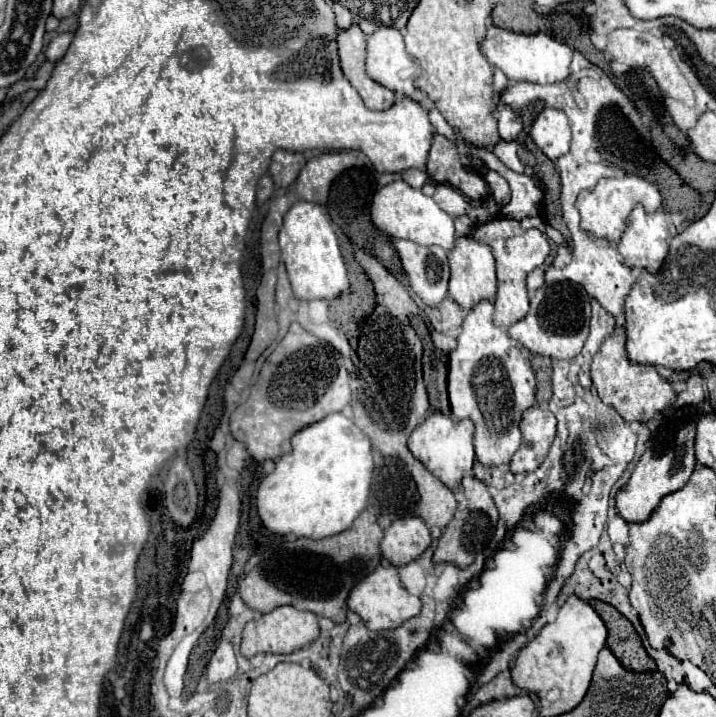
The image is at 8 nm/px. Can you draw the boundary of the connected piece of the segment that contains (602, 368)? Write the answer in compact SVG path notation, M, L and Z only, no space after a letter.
M615 329L601 345L599 353L595 355L591 363L591 379L593 385L605 405L611 405L623 421L639 421L649 423L655 413L665 409L673 399L675 391L671 389L671 383L665 381L653 365L635 365L627 359L625 353L625 329Z

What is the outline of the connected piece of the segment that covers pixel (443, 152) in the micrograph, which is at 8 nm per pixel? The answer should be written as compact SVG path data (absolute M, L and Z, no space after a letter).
M433 133L433 145L427 157L427 175L435 183L447 183L451 187L455 187L457 183L457 189L463 195L467 195L467 181L483 181L483 179L475 173L463 173L463 171L459 171L461 175L455 175L455 165L461 165L455 145L447 141L447 137Z

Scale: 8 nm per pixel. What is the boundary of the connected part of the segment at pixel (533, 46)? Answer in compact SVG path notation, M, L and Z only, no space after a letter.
M489 25L485 39L479 45L483 57L497 69L501 69L509 81L531 81L531 83L559 83L569 77L569 65L573 57L573 49L565 43L553 39L545 33L523 35L501 29L497 25Z

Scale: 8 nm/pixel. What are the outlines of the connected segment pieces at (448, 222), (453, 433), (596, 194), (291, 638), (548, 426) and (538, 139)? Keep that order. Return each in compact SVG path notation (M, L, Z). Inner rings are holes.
M403 179L375 191L375 197L371 201L371 221L381 233L397 239L409 239L419 245L439 245L447 251L455 245L453 217L441 211L433 197L427 197L419 189L413 189Z
M431 413L409 437L409 451L439 477L451 491L461 489L461 479L471 473L475 451L473 451L473 423L469 419L453 421L443 413Z
M625 175L619 179L601 179L593 189L587 189L587 191L579 193L579 197L577 197L577 209L581 213L581 229L599 239L619 241L619 237L623 235L627 217L635 205L643 205L647 209L647 213L657 211L661 207L659 189L653 183L649 183L637 175Z
M283 605L283 607L275 607L269 613L263 613L259 619L249 621L245 625L241 639L241 655L249 659L257 653L291 653L295 649L313 643L317 637L319 637L319 623L315 613L299 611L293 605Z
M533 405L523 413L521 421L523 445L511 459L513 473L529 473L543 463L555 439L555 427L557 419L549 409Z
M543 109L537 115L529 135L551 161L557 161L569 151L571 129L567 123L567 115L561 109Z

